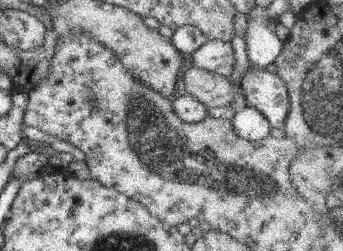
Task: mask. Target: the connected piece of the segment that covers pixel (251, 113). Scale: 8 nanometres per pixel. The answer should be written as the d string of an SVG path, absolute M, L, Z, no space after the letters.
M245 106L239 112L234 113L231 121L234 134L250 142L269 136L268 133L271 130L266 118L252 106Z

